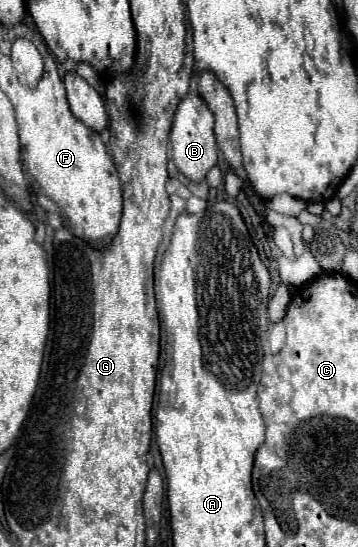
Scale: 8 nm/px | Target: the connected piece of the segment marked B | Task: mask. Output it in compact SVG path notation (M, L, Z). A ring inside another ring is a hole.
M185 96L177 108L171 130L171 152L179 172L191 182L203 182L205 174L217 164L217 146L213 136L213 114L199 96Z

